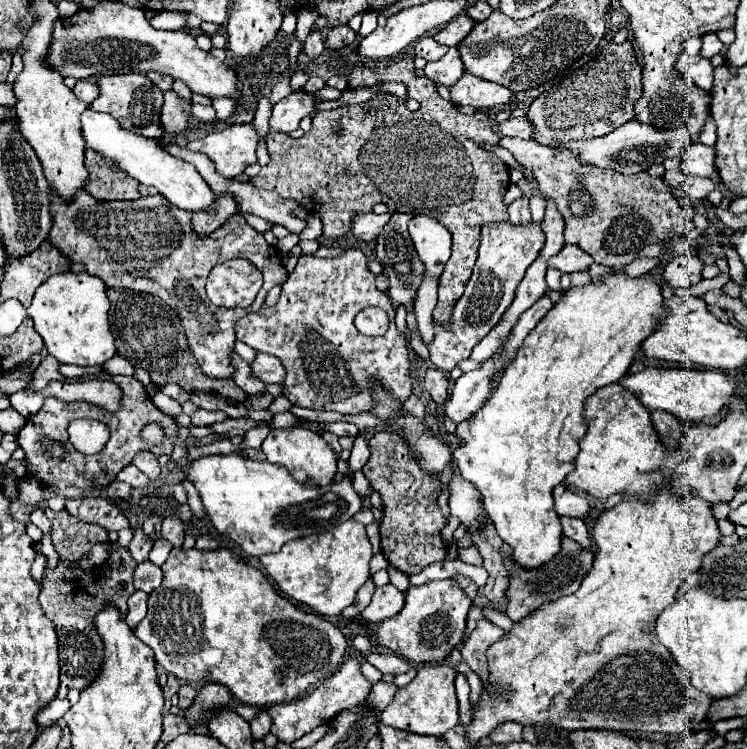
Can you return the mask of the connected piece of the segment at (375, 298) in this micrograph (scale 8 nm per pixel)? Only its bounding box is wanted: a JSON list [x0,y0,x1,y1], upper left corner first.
[236,249,412,415]

